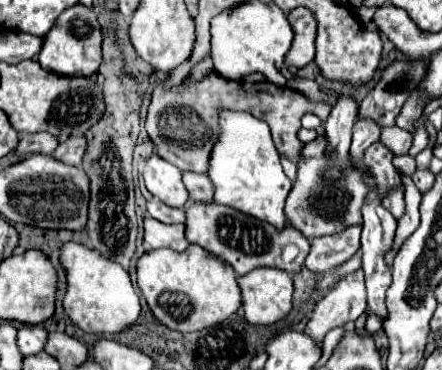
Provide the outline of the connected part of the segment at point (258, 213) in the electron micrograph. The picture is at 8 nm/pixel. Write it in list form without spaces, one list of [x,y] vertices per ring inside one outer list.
[[[221,111],[219,125],[221,137],[211,151],[207,173],[215,185],[215,203],[233,207],[259,221],[267,221],[277,231],[283,231],[289,225],[283,207],[293,183],[283,173],[267,123],[243,111]]]

